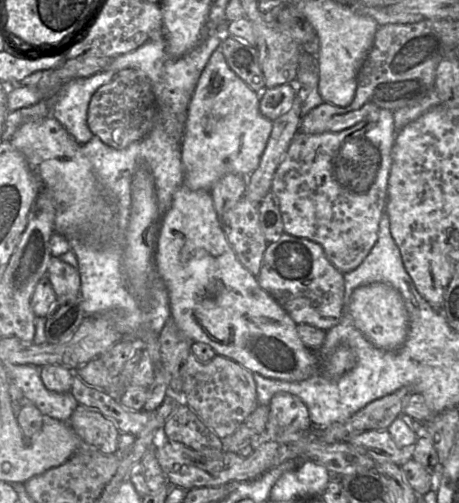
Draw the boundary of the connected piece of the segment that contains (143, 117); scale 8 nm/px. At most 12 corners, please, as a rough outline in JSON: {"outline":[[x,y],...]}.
{"outline":[[124,69],[93,94],[87,124],[123,149],[149,133],[157,99]]}

